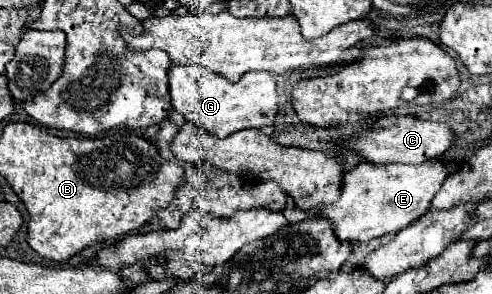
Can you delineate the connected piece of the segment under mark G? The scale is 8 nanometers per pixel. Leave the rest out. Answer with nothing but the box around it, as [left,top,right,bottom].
[169,65,279,137]

